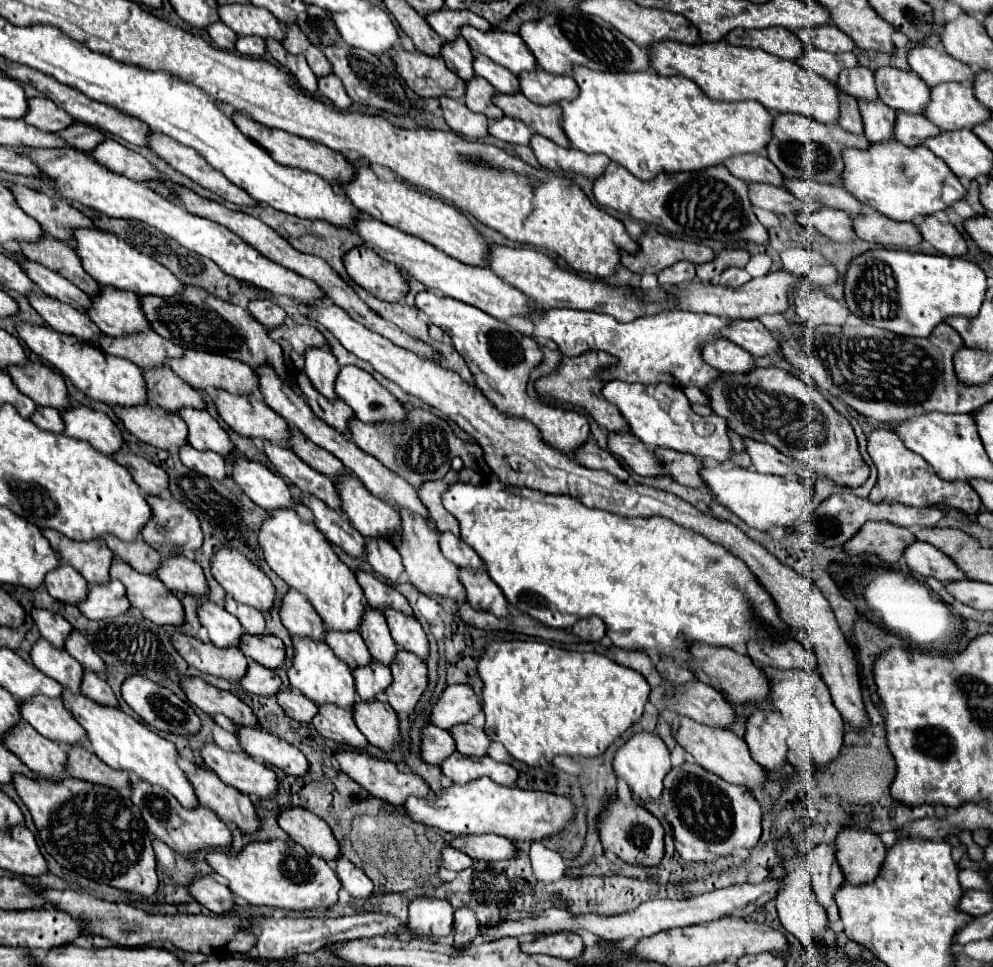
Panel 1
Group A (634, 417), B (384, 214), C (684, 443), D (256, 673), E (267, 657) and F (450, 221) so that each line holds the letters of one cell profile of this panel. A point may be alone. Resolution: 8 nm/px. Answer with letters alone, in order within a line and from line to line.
A C
B F
D
E

